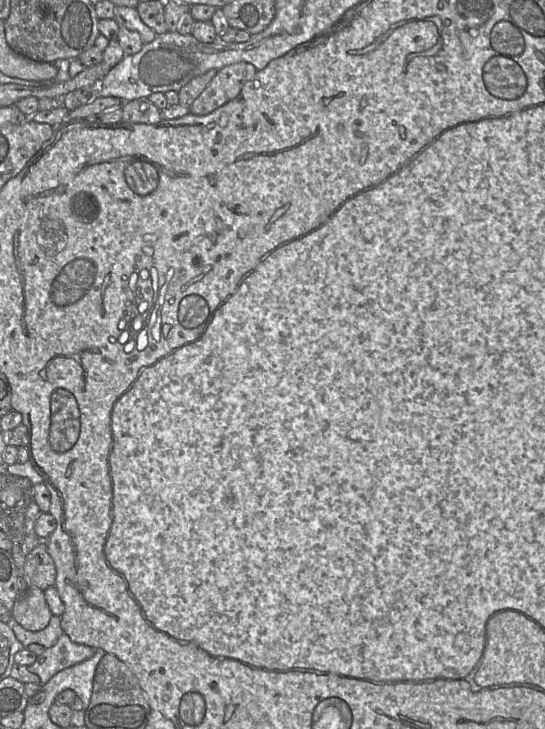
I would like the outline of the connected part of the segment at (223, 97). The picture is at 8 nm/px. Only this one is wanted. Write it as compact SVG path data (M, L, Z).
M238 62L218 70L190 106L190 113L206 115L221 107L238 96L243 85L252 79L257 71L255 66L248 62Z

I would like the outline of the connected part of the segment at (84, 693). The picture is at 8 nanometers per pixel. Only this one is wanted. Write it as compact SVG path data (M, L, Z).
M96 650L92 657L58 672L42 686L49 705L62 691L72 690L83 702L82 710L85 710L90 703L97 665L104 654L103 650Z

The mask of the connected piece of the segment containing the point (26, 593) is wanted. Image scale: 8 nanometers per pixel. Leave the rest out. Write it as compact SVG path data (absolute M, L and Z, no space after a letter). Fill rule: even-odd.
M26 587L12 609L13 621L29 631L46 628L52 615L44 591L34 587Z

